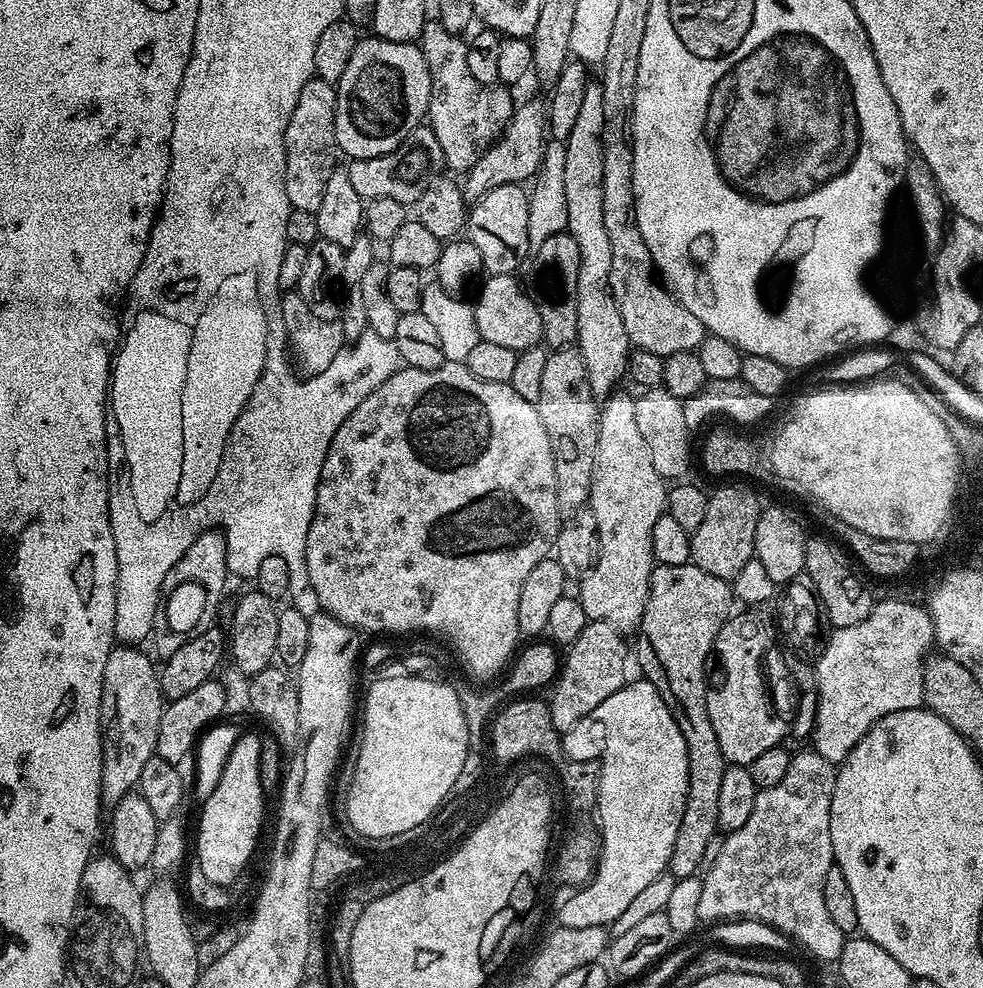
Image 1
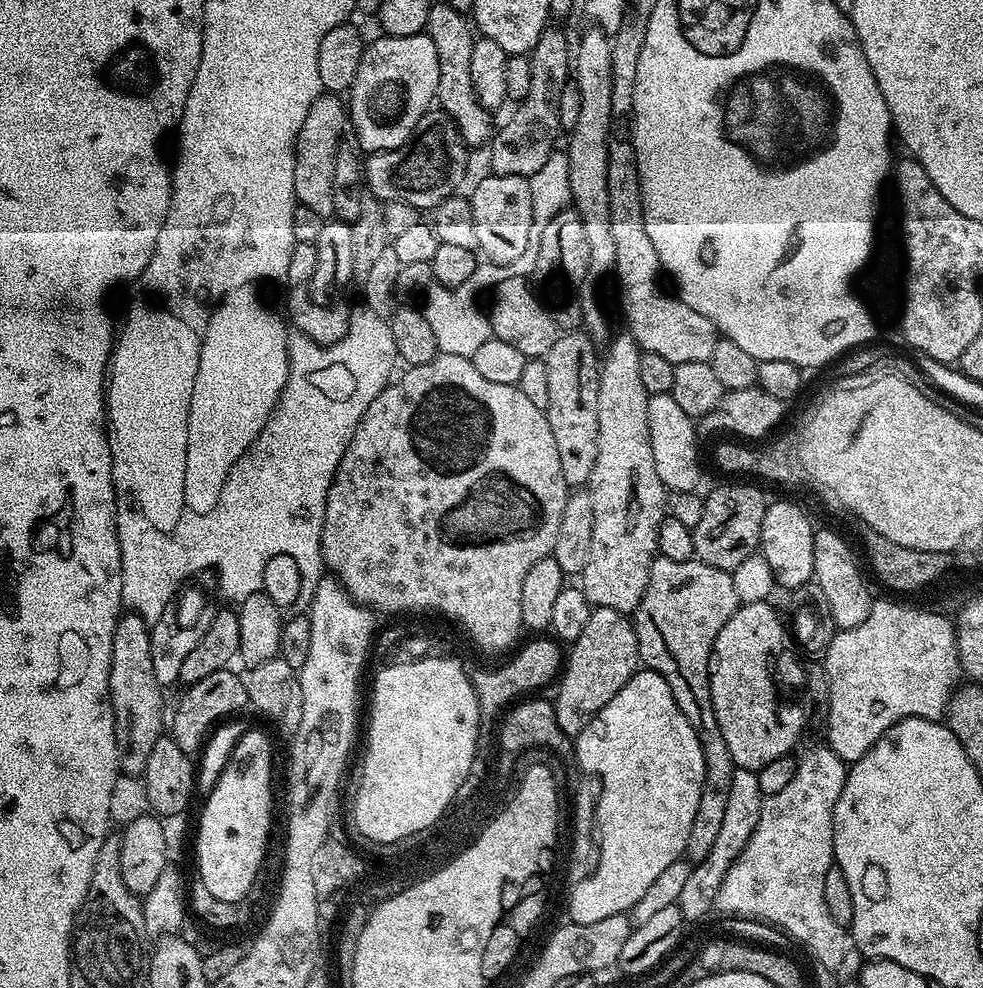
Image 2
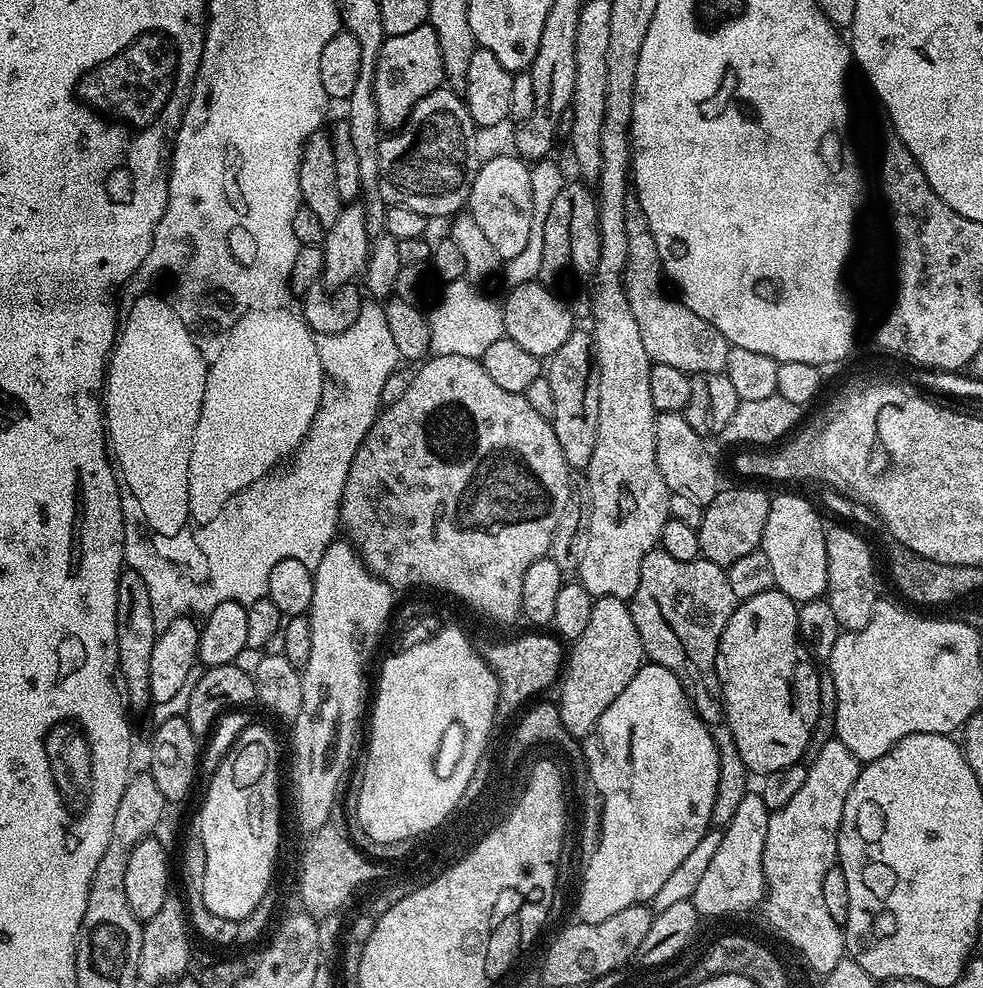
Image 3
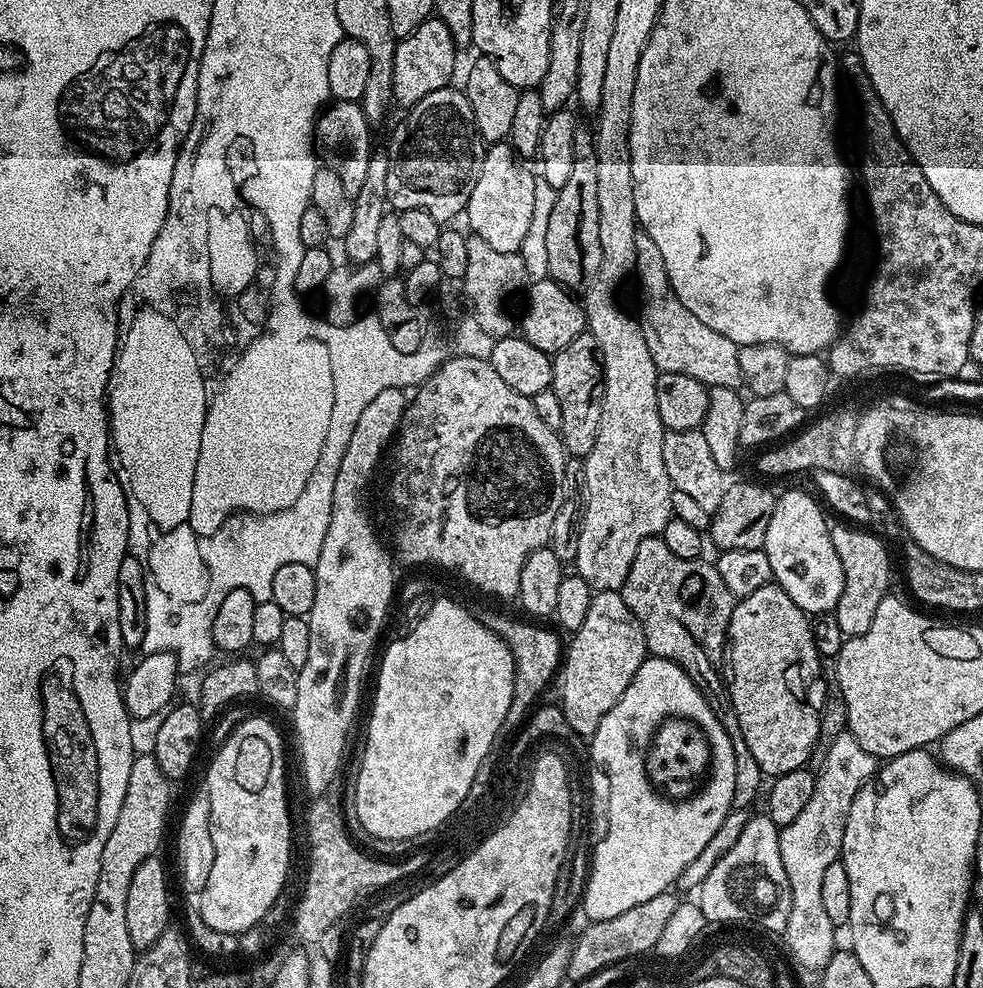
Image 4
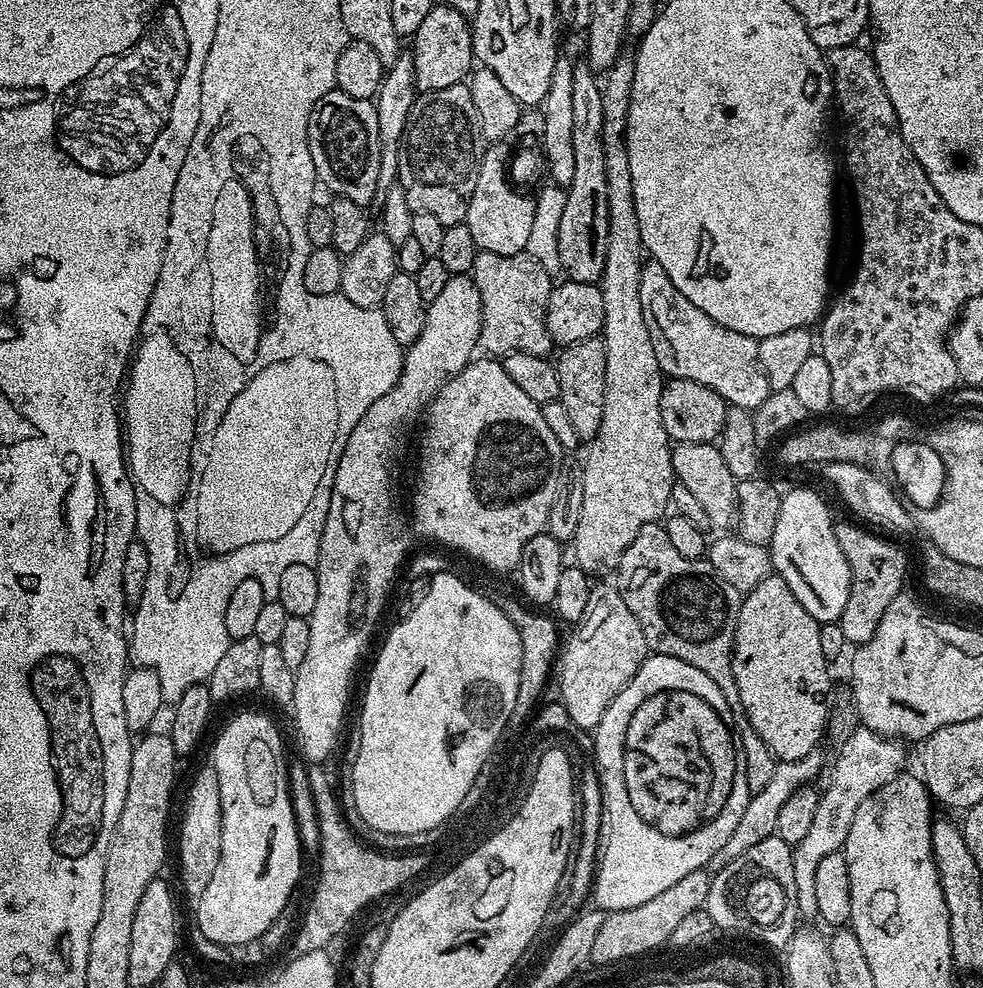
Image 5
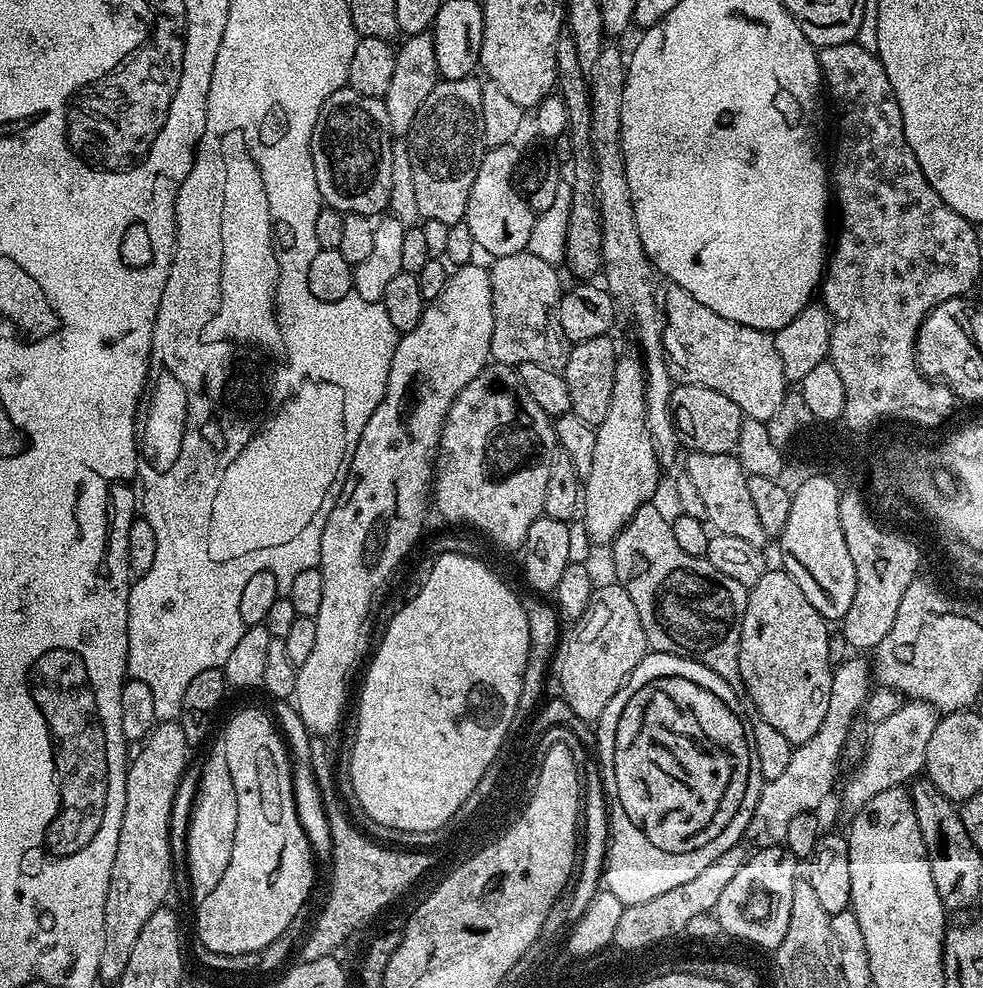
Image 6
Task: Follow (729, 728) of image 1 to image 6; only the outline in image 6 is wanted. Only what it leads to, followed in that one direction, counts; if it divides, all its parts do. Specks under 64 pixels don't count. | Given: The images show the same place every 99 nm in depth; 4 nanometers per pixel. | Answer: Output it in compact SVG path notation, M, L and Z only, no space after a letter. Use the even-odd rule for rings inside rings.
M769 570L748 589L738 650L744 692L756 707L755 715L770 722L793 746L818 734L826 706L830 706L834 666L828 657L828 628L829 621L810 606L798 582L786 571Z

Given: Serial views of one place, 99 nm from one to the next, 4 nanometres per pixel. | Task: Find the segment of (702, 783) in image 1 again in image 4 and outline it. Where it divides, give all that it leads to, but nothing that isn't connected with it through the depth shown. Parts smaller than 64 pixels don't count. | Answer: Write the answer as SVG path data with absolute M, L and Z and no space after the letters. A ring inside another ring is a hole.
M660 536L646 538L638 545L638 554L634 554L622 595L626 606L630 606L634 618L638 618L642 626L649 653L686 670L688 677L708 699L726 734L730 734L736 759L734 805L737 809L748 810L755 802L756 795L759 792L761 795L766 777L758 762L754 762L754 754L750 754L746 742L742 740L742 726L738 726L738 714L734 714L724 673L730 614L734 614L737 597L726 590L726 582L722 582L722 574L718 574L715 563L708 561L707 564L706 561L704 558L677 558Z

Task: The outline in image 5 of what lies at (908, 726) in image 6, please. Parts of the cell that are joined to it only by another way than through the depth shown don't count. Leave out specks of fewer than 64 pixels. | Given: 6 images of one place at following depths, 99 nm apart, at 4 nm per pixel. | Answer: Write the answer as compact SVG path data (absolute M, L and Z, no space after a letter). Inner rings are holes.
M860 727L850 734L846 746L838 749L840 756L832 768L832 777L828 780L828 789L820 792L818 810L814 814L814 823L811 824L806 838L798 842L792 849L794 858L794 886L798 894L800 916L810 918L816 916L818 902L814 898L814 877L817 875L818 862L826 858L826 854L834 854L843 849L846 834L850 834L850 822L854 822L854 814L858 814L858 806L874 794L886 782L901 775L904 764L905 745L901 741L886 736L879 736L866 727Z

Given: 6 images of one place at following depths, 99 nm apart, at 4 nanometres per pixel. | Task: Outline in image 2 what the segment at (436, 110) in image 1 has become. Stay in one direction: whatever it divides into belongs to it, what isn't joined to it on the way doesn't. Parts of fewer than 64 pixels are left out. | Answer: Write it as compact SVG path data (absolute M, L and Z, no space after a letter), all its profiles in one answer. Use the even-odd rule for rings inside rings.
M446 2L433 3L428 15L426 35L434 42L434 50L438 52L438 90L436 100L439 107L447 112L450 119L456 124L460 137L465 145L489 143L494 132L489 109L484 108L478 102L474 94L474 86L470 82L468 73L468 50L470 47L470 35L468 36L469 21L461 13L456 12Z

